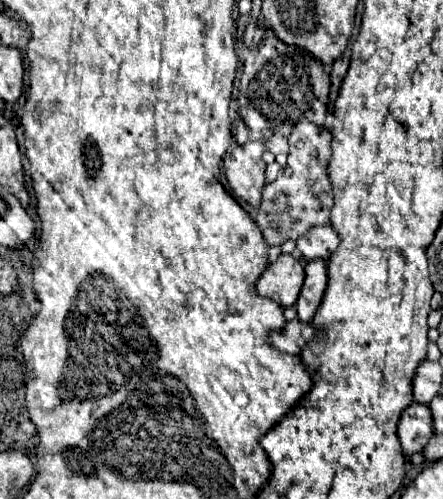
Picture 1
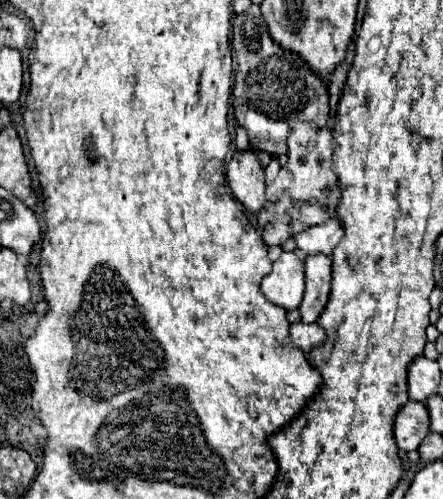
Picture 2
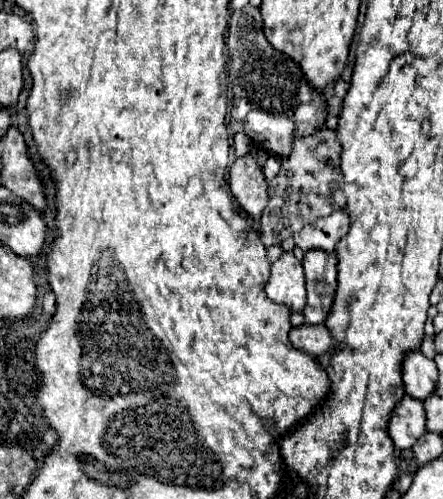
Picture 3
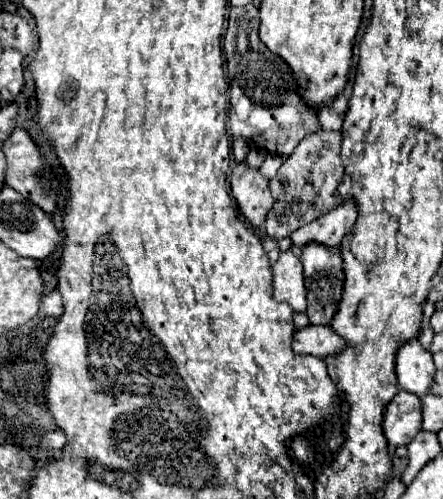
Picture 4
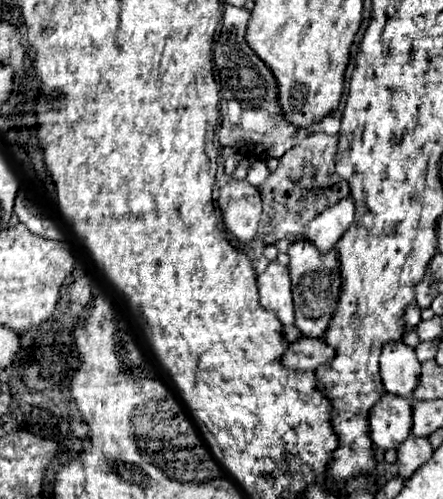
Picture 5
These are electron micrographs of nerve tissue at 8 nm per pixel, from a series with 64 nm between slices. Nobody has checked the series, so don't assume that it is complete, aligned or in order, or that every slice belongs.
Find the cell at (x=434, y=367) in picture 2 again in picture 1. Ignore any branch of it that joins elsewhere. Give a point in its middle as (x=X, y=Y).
(x=427, y=383)

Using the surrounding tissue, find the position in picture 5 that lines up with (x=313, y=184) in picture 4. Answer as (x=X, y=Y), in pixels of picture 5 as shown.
(x=305, y=191)

